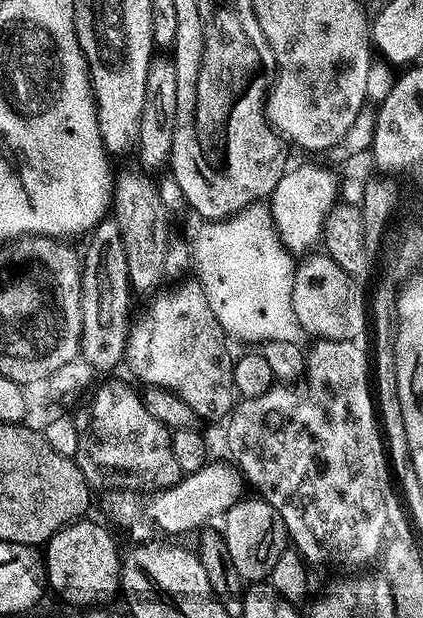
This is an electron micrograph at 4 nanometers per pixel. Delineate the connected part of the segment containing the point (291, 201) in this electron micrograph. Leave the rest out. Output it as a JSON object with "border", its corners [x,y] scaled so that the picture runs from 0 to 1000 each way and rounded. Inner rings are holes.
{"border":[[[712,269],[681,273],[664,285],[645,316],[636,320],[636,338],[652,366],[657,387],[690,409],[728,409],[761,387],[768,356],[787,341],[804,316],[804,290],[794,282],[749,269]]]}

